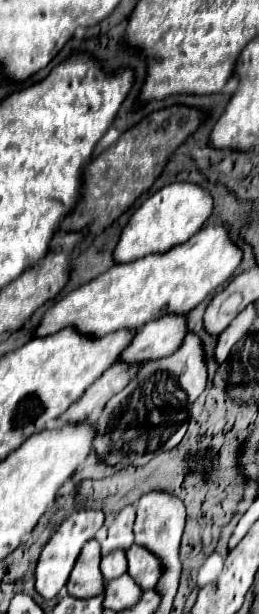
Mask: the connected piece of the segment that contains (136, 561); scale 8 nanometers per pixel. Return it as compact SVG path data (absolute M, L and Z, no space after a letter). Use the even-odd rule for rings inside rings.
M131 545L127 551L127 573L141 589L153 589L161 577L161 561L141 545Z

